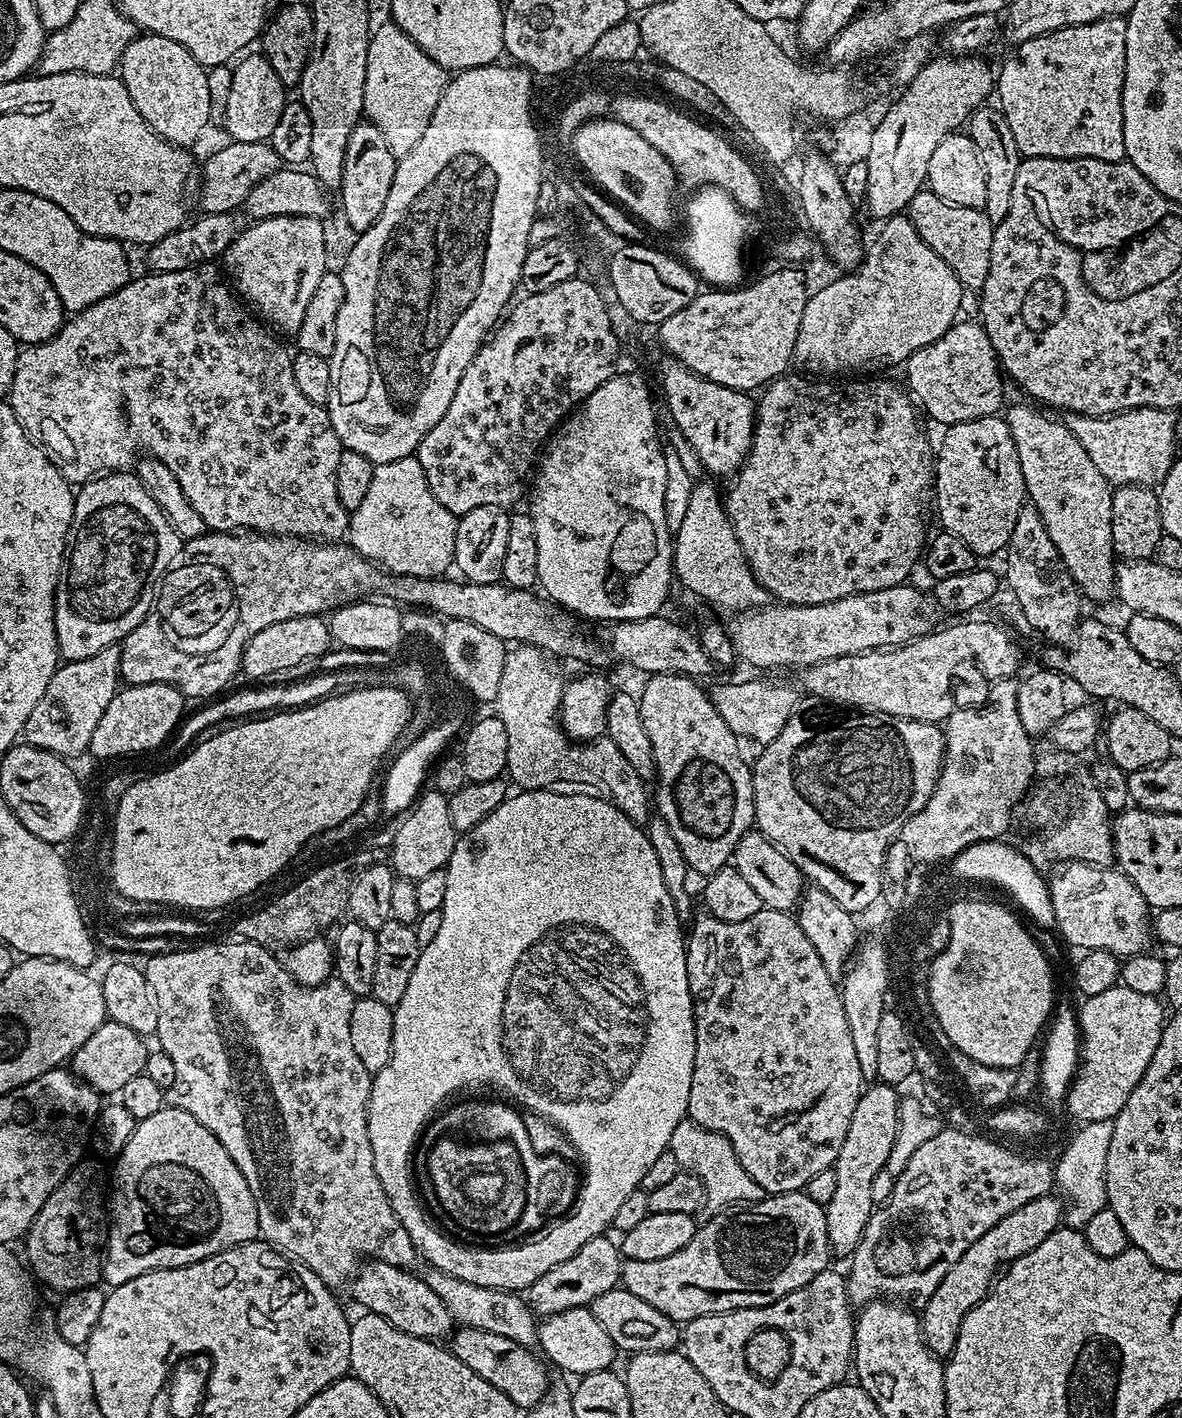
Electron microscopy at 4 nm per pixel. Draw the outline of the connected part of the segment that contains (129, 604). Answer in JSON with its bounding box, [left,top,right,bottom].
[54,470,182,661]

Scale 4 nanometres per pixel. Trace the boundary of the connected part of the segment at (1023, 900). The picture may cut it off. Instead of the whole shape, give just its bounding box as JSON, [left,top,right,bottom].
[950,839,1055,930]

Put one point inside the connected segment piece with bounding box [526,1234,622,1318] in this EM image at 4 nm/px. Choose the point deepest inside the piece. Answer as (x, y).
(596, 1268)

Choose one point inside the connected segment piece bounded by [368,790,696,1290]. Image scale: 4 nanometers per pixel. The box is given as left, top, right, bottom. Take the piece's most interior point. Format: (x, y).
(558, 973)

